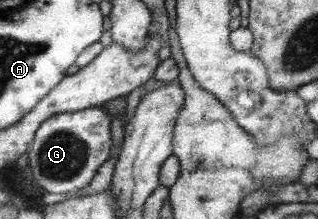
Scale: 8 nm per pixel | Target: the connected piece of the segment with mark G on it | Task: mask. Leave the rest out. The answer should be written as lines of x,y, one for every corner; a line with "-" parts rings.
98,107
65,112
45,120
36,131
28,152
27,171
41,190
49,193
74,193
85,189
99,166
108,159
111,137
110,119

